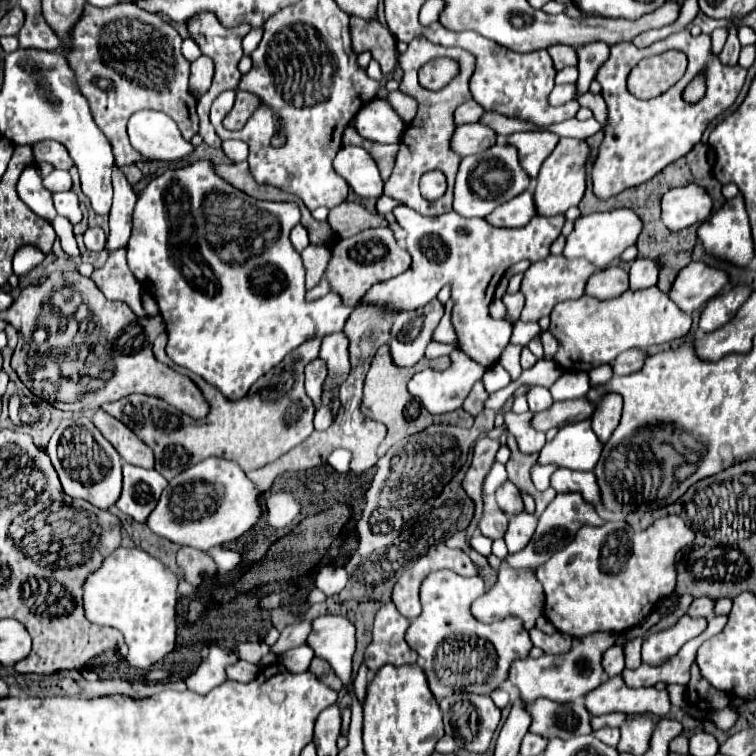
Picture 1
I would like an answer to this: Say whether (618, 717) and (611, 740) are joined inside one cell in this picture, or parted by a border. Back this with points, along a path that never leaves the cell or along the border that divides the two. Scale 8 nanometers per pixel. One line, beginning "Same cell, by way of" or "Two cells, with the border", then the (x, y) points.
Two cells, with the border (593, 731), (602, 729), (603, 727), (620, 729)

